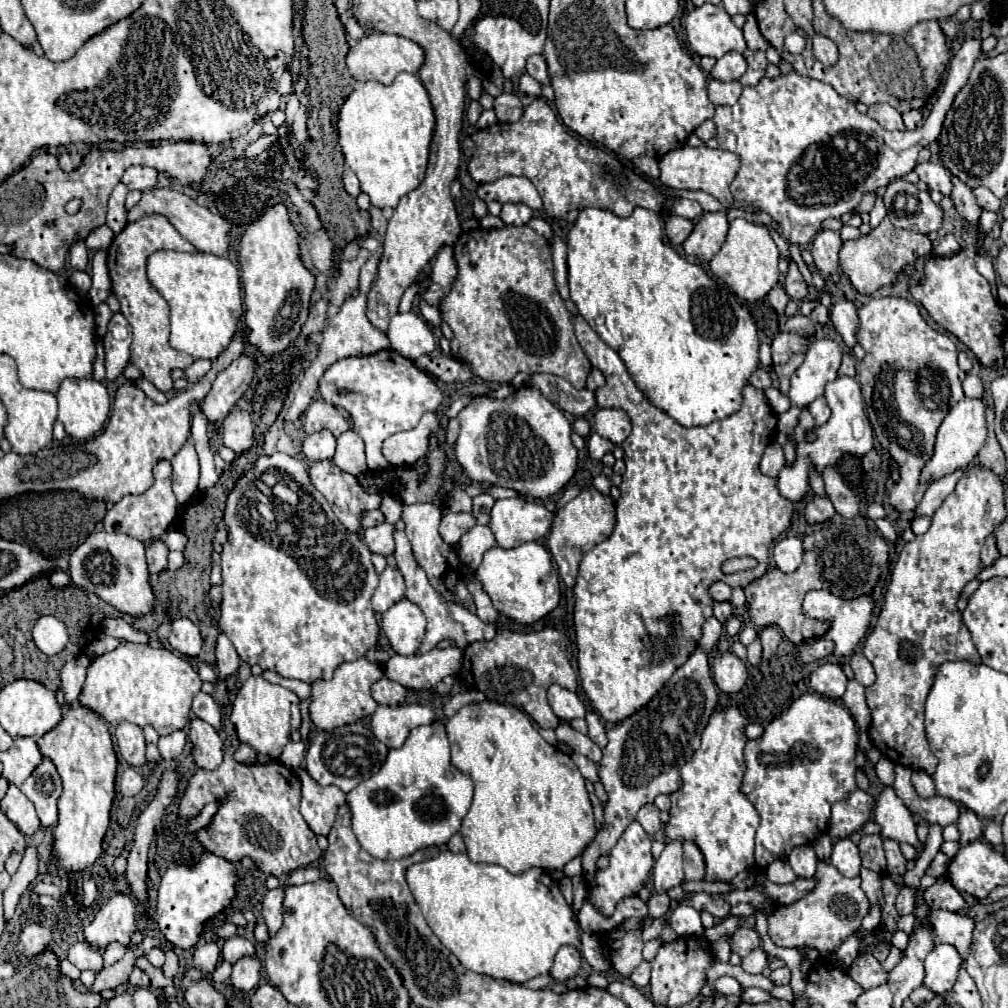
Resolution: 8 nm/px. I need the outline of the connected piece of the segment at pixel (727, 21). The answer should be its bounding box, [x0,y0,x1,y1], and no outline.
[686,4,746,58]

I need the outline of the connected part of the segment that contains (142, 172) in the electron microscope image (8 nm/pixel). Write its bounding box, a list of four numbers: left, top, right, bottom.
[122,166,158,190]

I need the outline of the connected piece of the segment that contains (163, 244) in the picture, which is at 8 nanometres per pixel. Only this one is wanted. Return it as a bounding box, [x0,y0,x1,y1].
[108,214,196,392]

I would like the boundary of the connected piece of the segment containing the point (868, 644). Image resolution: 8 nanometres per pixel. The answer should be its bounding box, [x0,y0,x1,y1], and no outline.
[862,464,1004,774]

